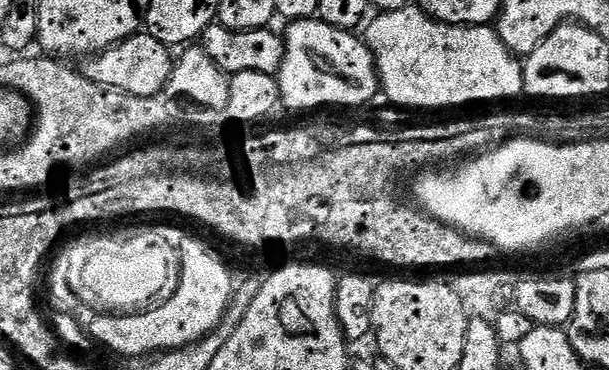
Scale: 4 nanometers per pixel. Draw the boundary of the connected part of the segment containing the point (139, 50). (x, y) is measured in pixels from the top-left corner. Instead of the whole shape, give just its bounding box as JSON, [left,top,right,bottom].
[81,33,173,98]

